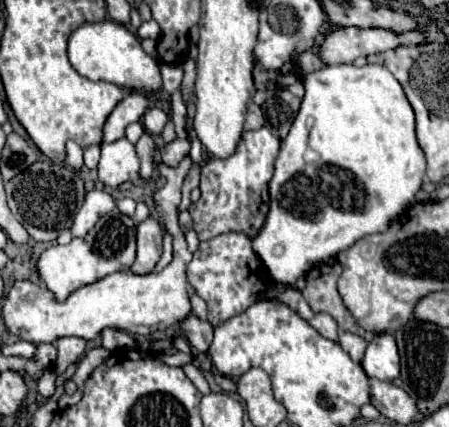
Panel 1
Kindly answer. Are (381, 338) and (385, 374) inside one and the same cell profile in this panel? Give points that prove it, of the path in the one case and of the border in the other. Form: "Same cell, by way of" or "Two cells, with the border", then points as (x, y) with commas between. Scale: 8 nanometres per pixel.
Same cell, by way of (385, 356)

